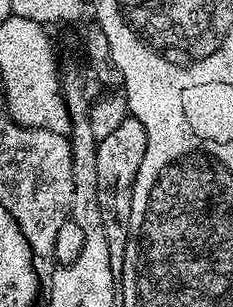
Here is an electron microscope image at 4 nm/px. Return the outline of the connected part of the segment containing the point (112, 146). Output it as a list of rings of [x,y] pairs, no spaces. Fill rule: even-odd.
[[[133,117],[121,122],[105,140],[98,141],[97,151],[97,200],[101,207],[105,234],[109,239],[109,253],[112,260],[122,260],[127,244],[127,222],[133,205],[133,185],[137,181],[137,171],[141,169],[141,157],[145,157],[147,134]]]

